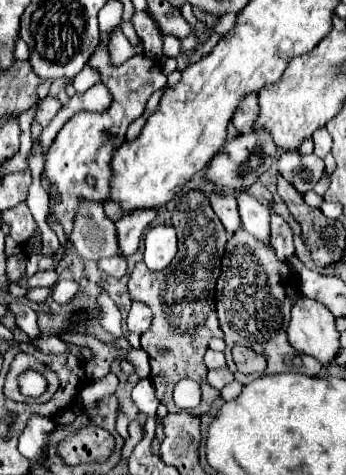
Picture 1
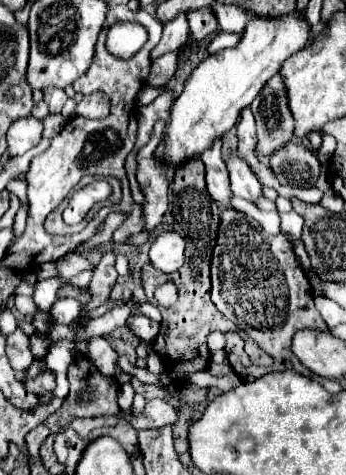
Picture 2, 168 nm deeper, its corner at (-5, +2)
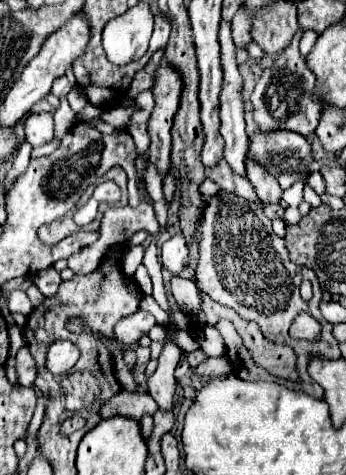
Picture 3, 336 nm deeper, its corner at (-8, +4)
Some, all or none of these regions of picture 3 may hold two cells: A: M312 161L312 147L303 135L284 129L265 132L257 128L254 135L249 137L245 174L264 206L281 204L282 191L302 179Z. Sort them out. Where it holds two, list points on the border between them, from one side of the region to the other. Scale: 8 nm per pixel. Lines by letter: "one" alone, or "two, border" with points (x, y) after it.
A: two, border (246, 161), (253, 159), (262, 165), (283, 189)

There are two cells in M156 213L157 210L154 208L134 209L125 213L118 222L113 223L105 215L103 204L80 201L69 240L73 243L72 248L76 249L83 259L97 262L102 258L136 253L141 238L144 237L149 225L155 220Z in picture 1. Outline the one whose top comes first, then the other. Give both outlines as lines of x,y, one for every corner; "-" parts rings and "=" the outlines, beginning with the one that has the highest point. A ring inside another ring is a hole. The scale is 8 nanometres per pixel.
80,201
69,240
73,243
72,248
76,249
77,253
83,259
98,262
102,258
122,255
119,247
116,224
110,221
107,215
105,215
103,204
=
154,208
134,209
125,213
115,223
122,255
136,253
141,238
144,237
149,225
155,220
156,213
157,210

